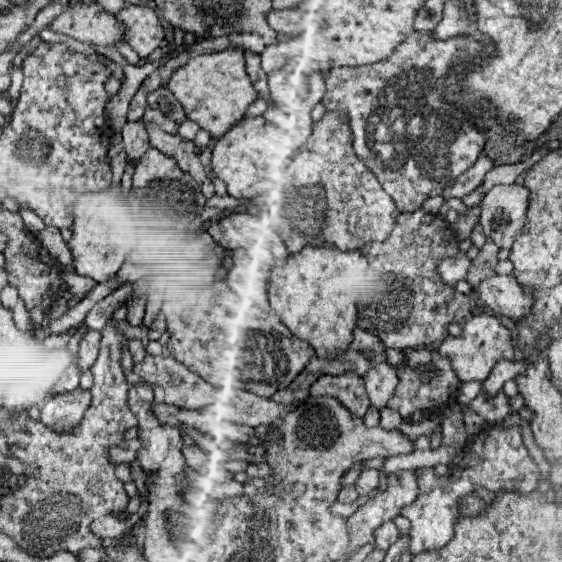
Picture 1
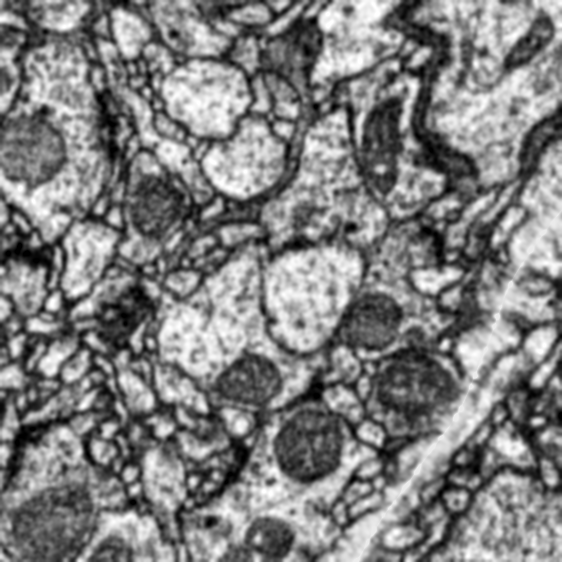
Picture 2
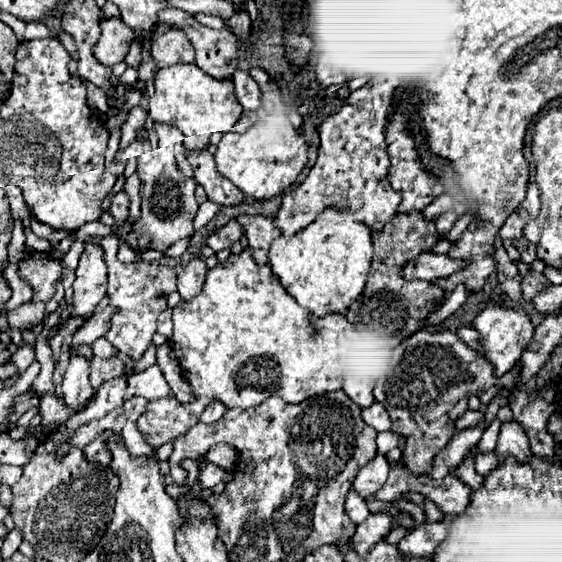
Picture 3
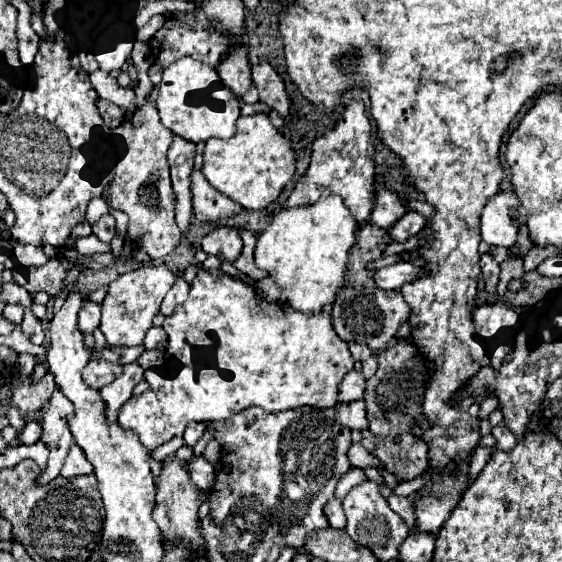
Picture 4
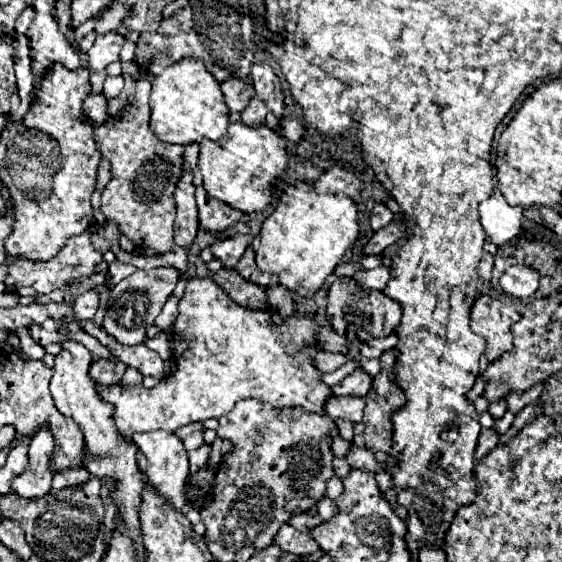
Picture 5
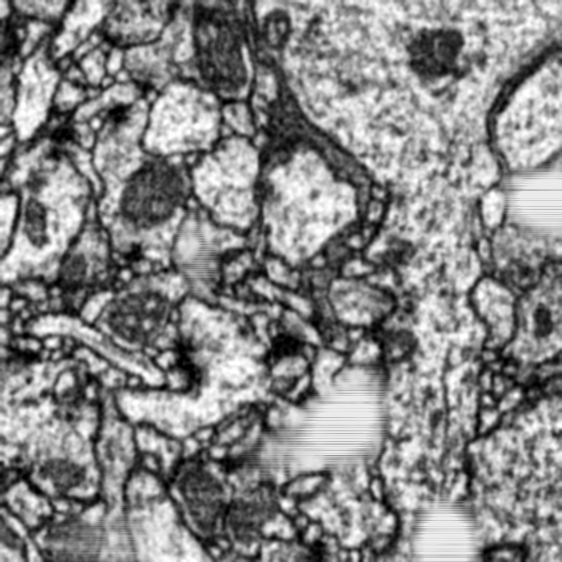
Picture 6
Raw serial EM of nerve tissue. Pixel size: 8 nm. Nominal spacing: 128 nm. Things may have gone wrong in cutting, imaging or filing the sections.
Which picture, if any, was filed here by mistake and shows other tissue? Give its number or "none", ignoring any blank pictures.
none

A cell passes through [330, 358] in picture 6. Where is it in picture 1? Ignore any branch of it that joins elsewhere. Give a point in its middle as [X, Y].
[391, 420]

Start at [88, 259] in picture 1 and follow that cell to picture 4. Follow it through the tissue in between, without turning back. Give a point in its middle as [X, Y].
[126, 485]

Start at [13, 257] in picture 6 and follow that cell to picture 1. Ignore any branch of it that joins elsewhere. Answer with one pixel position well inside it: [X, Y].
[55, 149]

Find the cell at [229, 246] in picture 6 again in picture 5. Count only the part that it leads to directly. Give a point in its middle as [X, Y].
[216, 216]

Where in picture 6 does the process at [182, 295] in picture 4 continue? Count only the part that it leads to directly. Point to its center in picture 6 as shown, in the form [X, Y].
[170, 341]

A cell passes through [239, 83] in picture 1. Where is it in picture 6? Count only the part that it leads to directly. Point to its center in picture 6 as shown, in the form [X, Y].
[184, 120]

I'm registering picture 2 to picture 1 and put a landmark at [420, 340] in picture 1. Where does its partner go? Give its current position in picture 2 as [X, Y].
[413, 353]

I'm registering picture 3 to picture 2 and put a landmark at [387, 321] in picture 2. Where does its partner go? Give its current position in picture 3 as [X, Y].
[404, 311]

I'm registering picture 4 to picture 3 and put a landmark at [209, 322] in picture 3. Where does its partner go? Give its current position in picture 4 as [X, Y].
[197, 326]

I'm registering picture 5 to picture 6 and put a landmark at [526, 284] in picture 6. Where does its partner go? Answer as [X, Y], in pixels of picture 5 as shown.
[526, 295]

